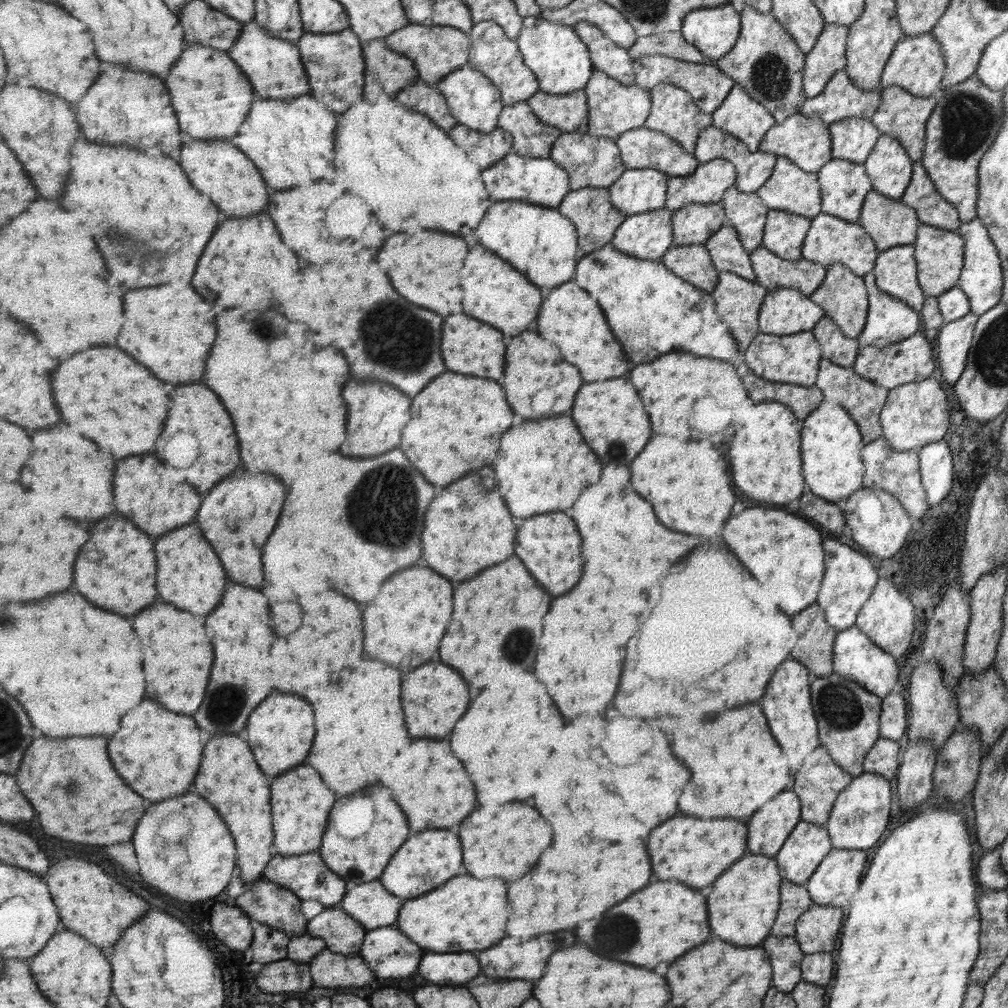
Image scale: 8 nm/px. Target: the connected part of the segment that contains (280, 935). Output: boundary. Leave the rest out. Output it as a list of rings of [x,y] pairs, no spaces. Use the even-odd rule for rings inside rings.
[[[259,922],[255,926],[254,942],[251,944],[253,962],[266,965],[287,959],[287,948],[291,939],[292,936],[289,933]]]

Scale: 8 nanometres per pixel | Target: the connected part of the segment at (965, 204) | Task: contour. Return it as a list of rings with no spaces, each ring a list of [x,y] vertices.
[[[975,76],[942,90],[927,122],[921,165],[933,187],[955,208],[959,222],[975,218],[978,160],[987,152],[1003,124],[1004,90],[986,88]]]

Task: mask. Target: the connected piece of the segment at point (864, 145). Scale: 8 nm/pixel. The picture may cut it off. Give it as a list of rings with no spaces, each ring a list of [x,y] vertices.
[[[849,117],[828,126],[831,138],[831,158],[861,164],[880,136],[879,130],[867,118]]]

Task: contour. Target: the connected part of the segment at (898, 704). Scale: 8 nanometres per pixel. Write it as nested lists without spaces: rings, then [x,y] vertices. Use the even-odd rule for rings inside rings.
[[[889,692],[881,698],[878,718],[878,734],[881,738],[903,743],[906,730],[905,700],[899,692]]]

